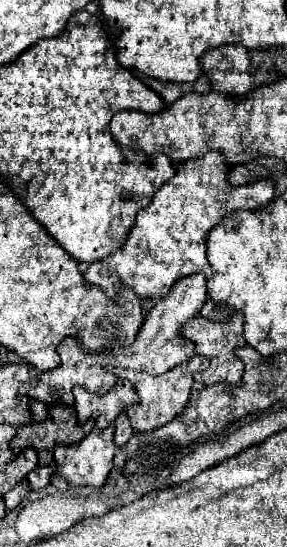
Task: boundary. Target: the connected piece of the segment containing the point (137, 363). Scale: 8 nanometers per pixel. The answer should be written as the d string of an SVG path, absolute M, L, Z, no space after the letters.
M198 273L181 277L179 281L175 281L175 285L171 287L171 291L165 297L155 301L151 311L145 315L145 321L143 321L141 329L137 331L137 337L131 343L131 347L113 347L111 351L103 349L103 351L89 353L89 351L83 351L83 345L79 343L79 339L67 337L57 347L57 353L61 355L59 367L47 371L47 373L41 373L39 383L35 387L21 387L21 395L41 399L47 405L57 405L57 403L71 405L71 389L77 383L87 387L89 391L107 393L111 389L111 385L115 383L115 379L123 377L123 369L149 371L153 375L159 375L159 373L165 373L165 371L189 361L195 355L195 347L189 339L183 339L183 335L179 335L179 327L183 327L183 323L187 319L199 315L205 301L207 301L205 276Z

